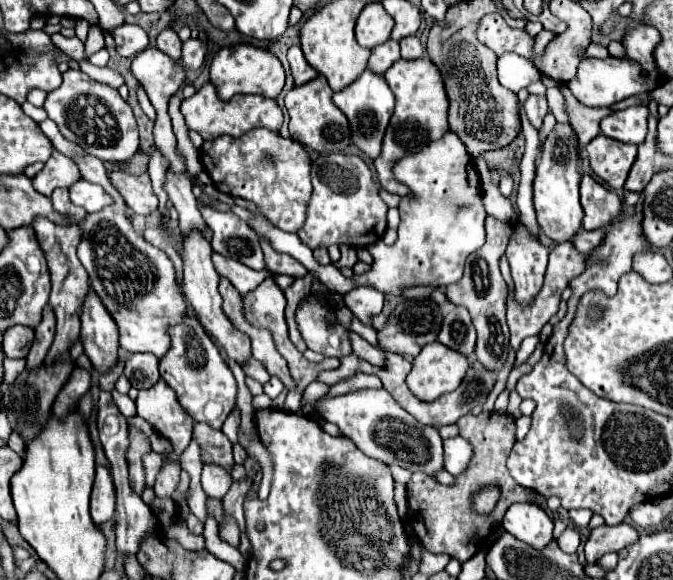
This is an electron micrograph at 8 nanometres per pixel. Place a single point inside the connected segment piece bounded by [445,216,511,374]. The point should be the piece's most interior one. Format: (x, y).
(482, 290)

